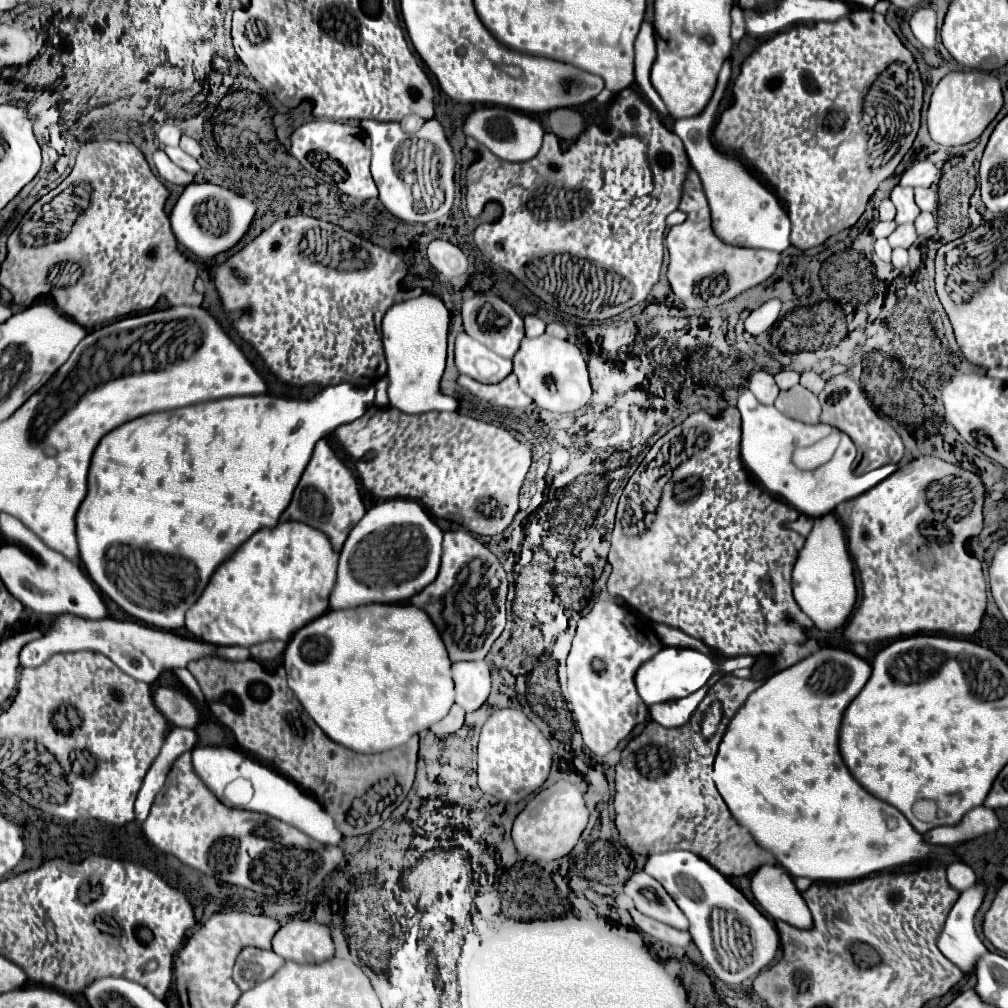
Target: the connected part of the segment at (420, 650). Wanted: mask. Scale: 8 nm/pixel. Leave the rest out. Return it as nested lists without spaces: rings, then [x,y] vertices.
[[[406,603],[406,605],[392,605],[392,607],[384,607],[384,605],[368,605],[368,607],[354,607],[348,611],[328,611],[324,613],[320,619],[308,623],[306,627],[302,627],[288,643],[286,651],[284,651],[284,667],[286,671],[296,669],[298,671],[298,679],[290,679],[290,687],[294,691],[294,695],[298,697],[298,701],[302,703],[302,707],[310,713],[310,717],[320,725],[320,729],[336,743],[356,751],[356,753],[382,753],[394,747],[404,745],[412,735],[428,729],[430,725],[434,725],[436,721],[440,721],[444,715],[448,715],[450,707],[454,705],[454,681],[452,681],[452,671],[450,671],[452,661],[448,659],[448,651],[436,631],[436,627],[432,627],[432,621],[428,619],[428,615],[424,615],[424,611],[420,611],[418,607]]]

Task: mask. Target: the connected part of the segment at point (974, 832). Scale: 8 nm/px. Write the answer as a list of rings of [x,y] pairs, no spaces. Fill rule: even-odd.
[[[976,807],[954,826],[939,826],[924,835],[924,840],[935,845],[953,845],[975,840],[978,835],[998,829],[998,817],[988,807]]]

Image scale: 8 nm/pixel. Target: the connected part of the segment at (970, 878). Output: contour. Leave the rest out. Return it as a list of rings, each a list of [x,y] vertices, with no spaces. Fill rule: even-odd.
[[[963,861],[956,862],[946,869],[948,883],[956,889],[956,891],[964,891],[970,885],[976,883],[976,873],[972,868]]]

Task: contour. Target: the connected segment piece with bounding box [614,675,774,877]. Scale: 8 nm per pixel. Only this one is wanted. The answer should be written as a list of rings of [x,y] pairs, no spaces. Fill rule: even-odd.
[[[724,675],[720,677],[706,693],[706,697],[700,701],[698,709],[690,717],[690,721],[682,727],[676,729],[664,729],[656,721],[650,721],[646,729],[634,737],[626,749],[622,751],[622,759],[616,765],[616,797],[614,797],[614,811],[616,811],[616,827],[620,831],[620,837],[626,841],[626,845],[636,851],[636,853],[664,853],[670,849],[686,849],[692,851],[694,855],[702,857],[708,861],[714,869],[718,869],[726,877],[742,877],[762,865],[772,865],[774,857],[762,849],[758,843],[754,843],[754,837],[728,813],[728,807],[720,793],[714,787],[712,781],[712,763],[718,751],[718,743],[730,723],[730,719],[736,715],[736,711],[746,703],[748,695],[758,687],[760,683],[748,681],[748,679],[738,679],[734,675]],[[714,701],[722,701],[724,717],[720,721],[722,735],[716,733],[710,741],[702,739],[700,733],[700,723],[708,711],[708,707]]]

